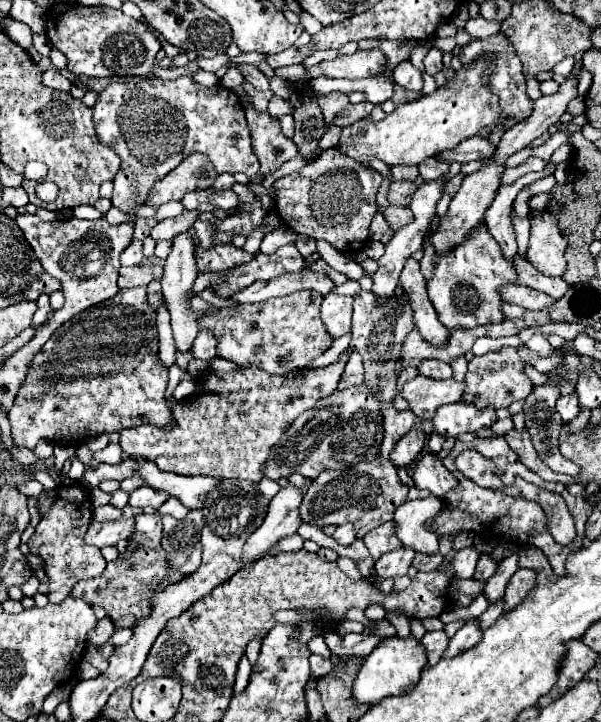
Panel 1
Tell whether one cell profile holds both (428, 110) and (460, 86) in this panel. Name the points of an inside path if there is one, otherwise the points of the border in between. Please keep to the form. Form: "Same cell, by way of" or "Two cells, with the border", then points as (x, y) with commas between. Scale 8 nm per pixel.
Same cell, by way of (443, 96)

